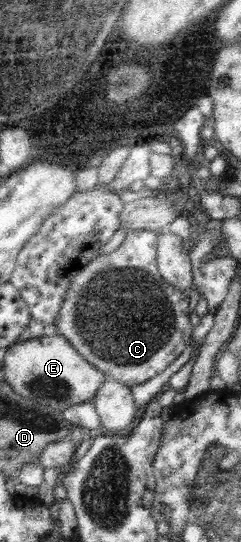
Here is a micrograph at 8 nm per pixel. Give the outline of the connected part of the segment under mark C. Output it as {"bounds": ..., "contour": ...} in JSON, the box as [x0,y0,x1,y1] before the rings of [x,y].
{"bounds":[58,230,192,388],"contour":[[[134,230],[117,250],[96,257],[76,273],[58,321],[58,332],[68,337],[86,360],[132,388],[166,372],[192,344],[190,290],[182,292],[158,272],[158,234],[154,234],[152,230]]]}

